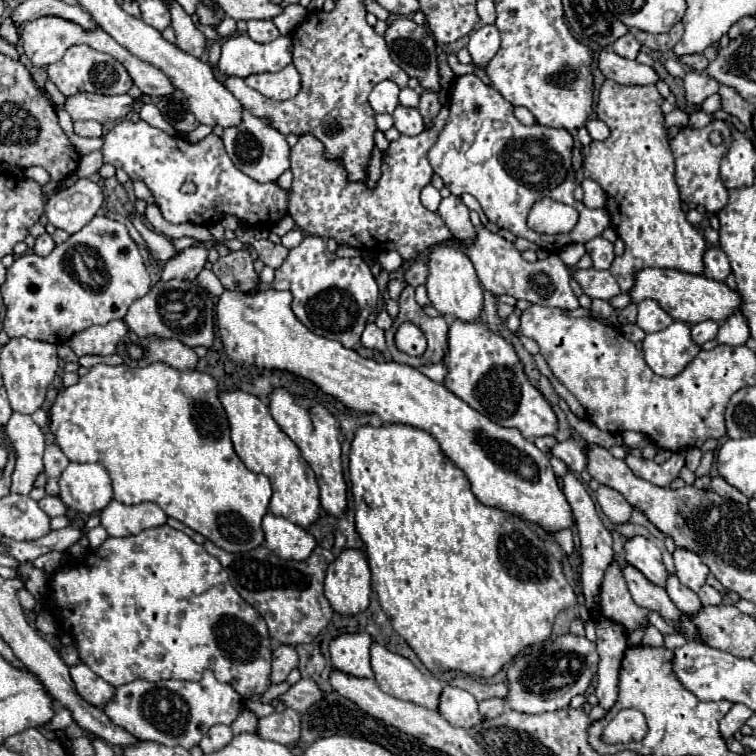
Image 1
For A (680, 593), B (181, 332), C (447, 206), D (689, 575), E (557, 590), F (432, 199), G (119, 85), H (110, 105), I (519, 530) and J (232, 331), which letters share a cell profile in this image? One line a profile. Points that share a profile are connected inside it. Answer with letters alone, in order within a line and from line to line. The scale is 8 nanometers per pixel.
A
B
C
D
E I
F
G
H
J

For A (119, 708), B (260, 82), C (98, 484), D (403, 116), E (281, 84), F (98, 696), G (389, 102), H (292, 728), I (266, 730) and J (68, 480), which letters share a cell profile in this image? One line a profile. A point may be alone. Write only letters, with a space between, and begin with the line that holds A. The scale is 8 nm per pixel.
A
B E
C J
D
F
G
H I

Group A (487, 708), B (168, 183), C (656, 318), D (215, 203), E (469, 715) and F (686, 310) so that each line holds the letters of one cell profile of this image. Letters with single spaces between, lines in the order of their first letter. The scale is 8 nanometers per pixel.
A
B D
C
E
F

